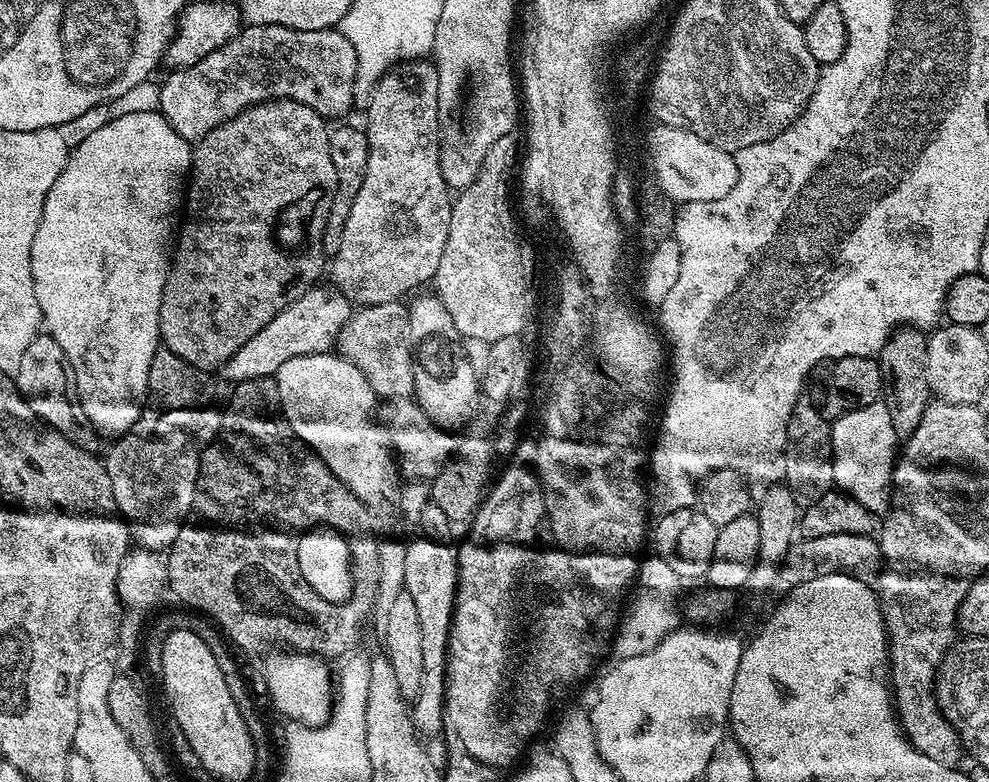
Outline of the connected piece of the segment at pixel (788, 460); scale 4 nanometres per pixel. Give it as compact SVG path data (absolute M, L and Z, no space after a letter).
M806 398L795 404L787 423L787 442L782 453L784 459L784 482L794 495L794 500L801 508L813 505L818 499L830 492L835 485L832 462L831 421Z

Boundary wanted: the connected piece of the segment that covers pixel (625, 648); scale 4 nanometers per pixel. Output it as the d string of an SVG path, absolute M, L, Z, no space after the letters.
M655 554L645 555L638 564L638 585L640 589L632 600L632 605L623 611L619 624L612 639L612 652L617 659L638 657L649 653L658 642L669 632L675 631L681 625L682 616L672 608L680 600L680 587L682 581L678 574L661 556Z

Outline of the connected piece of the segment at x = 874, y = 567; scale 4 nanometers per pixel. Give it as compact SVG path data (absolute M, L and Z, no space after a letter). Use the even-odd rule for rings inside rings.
M826 534L826 538L793 539L780 565L780 580L795 586L802 582L814 582L814 578L826 578L826 574L847 572L861 578L872 578L881 571L880 541L875 535ZM872 576L872 577L868 577Z

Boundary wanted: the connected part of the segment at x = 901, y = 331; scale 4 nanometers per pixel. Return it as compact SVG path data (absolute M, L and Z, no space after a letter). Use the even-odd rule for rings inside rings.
M901 326L893 332L878 353L880 373L884 375L882 399L886 410L890 410L890 422L894 422L894 434L897 438L914 434L914 426L918 426L926 406L930 403L926 374L927 349L928 336L921 329Z

